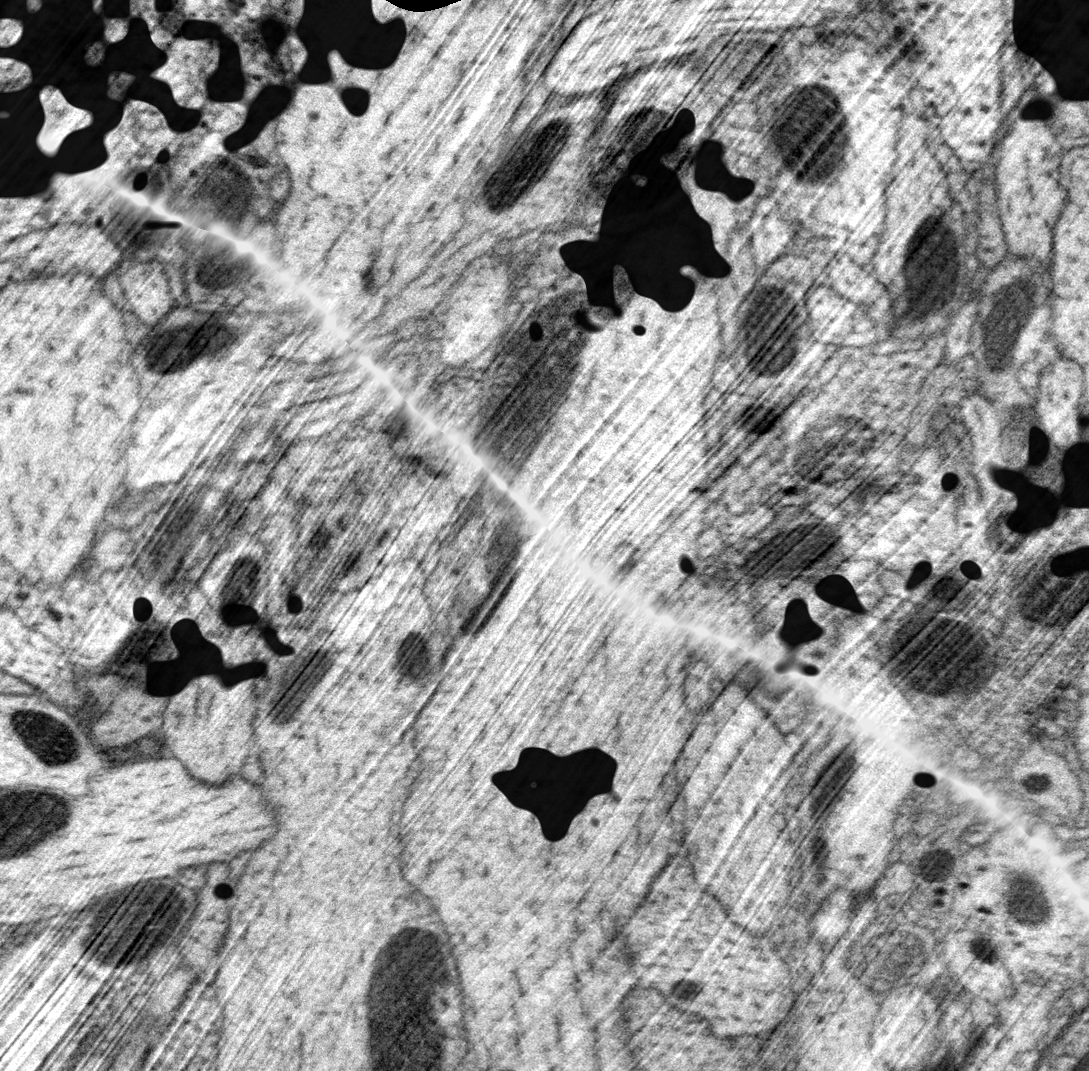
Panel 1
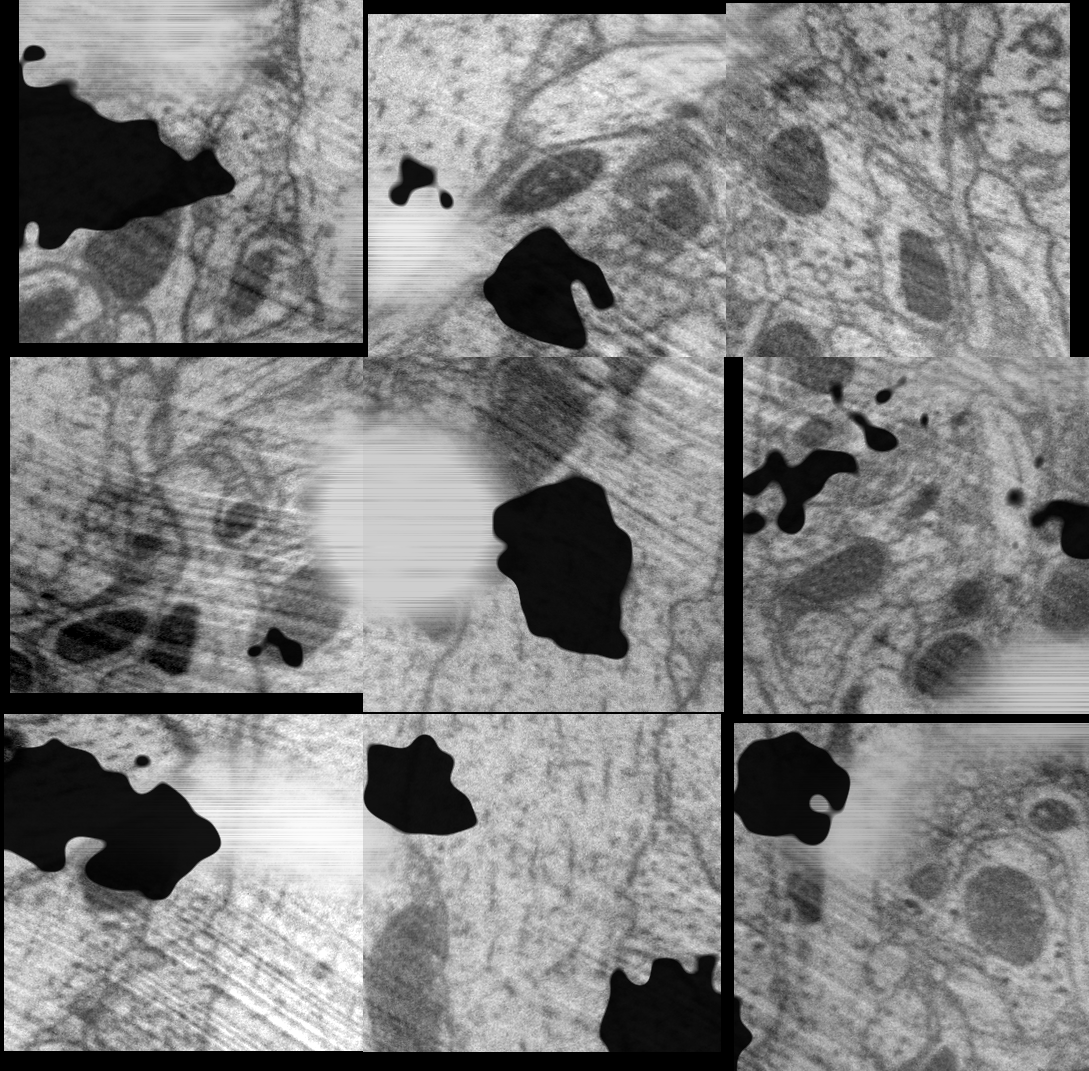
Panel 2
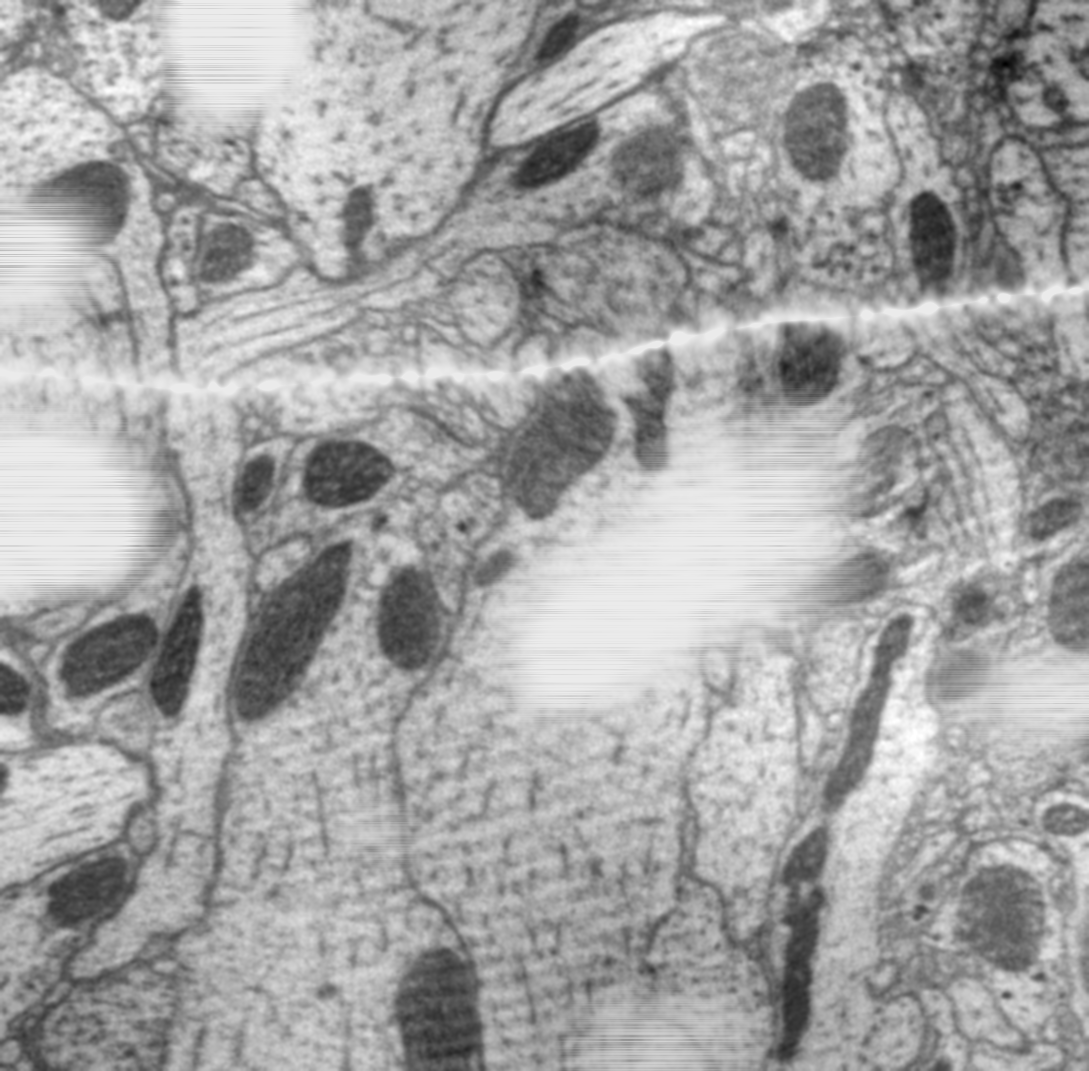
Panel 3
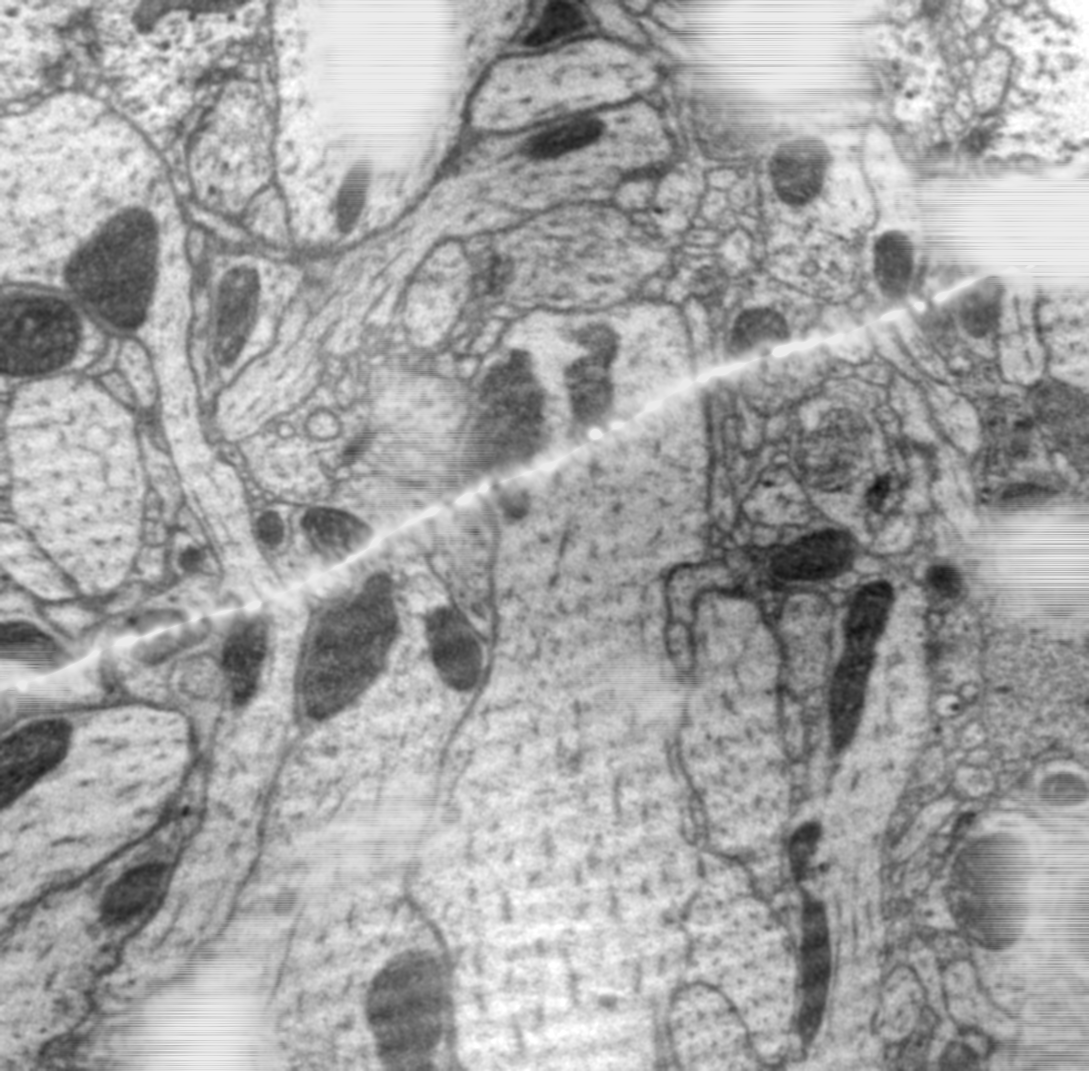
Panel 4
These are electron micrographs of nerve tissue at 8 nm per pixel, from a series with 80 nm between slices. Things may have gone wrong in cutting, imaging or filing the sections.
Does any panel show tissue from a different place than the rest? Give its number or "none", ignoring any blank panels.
none

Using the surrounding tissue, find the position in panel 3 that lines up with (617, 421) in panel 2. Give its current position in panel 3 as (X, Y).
(641, 436)

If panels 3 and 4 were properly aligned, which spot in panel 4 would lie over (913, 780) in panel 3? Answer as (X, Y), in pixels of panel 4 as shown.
(905, 750)

